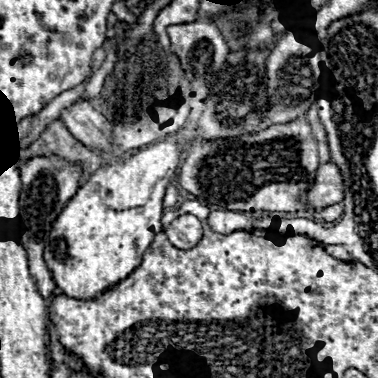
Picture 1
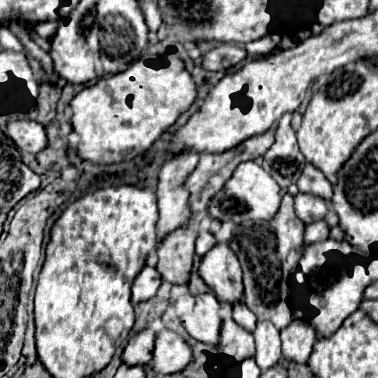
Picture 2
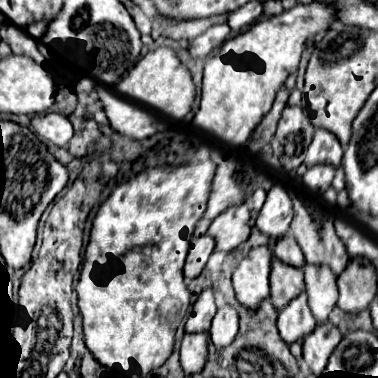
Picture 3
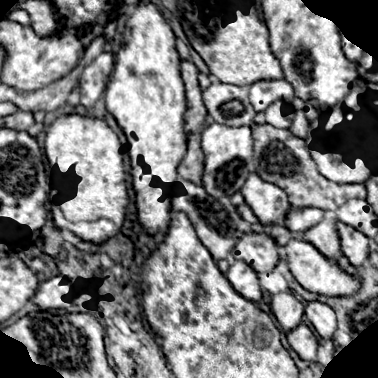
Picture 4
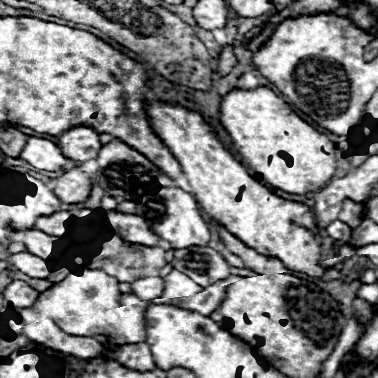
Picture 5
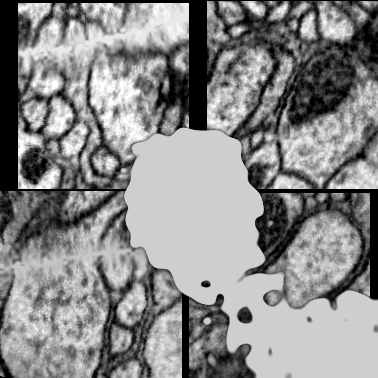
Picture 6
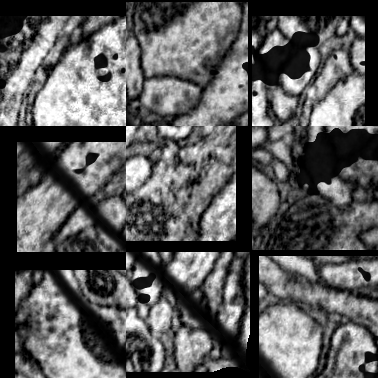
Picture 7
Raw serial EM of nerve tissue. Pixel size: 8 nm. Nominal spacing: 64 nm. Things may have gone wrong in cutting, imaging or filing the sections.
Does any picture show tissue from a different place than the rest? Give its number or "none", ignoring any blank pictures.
1

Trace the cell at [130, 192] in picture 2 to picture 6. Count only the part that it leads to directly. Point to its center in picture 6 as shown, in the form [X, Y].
[56, 321]

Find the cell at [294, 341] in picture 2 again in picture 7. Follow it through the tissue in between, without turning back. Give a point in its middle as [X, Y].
[192, 347]

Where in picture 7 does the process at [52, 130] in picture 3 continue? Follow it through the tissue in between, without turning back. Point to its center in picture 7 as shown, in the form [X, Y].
[134, 172]

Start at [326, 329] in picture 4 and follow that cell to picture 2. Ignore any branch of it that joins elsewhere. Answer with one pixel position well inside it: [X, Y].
[172, 352]

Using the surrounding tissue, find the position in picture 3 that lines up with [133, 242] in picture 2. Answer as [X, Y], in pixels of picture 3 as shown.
[180, 218]

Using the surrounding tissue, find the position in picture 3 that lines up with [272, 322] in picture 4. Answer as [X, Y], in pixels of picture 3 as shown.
[185, 306]

